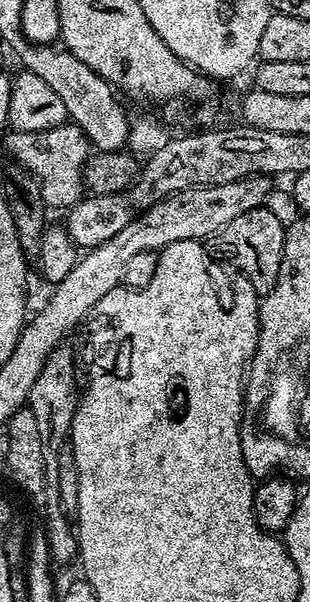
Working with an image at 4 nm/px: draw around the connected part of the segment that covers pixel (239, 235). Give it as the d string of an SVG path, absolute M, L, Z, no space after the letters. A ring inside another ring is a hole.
M267 206L254 210L246 210L246 214L238 214L234 222L230 222L221 232L211 237L211 251L229 260L242 275L248 279L248 284L260 296L271 297L276 290L276 279L280 273L282 250L284 249L284 234L286 226L270 214Z

